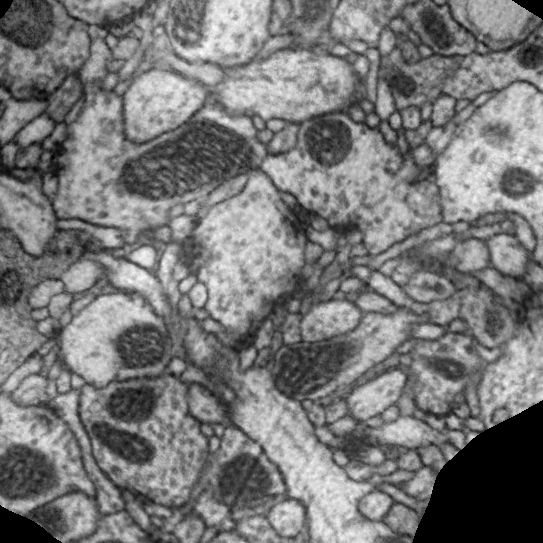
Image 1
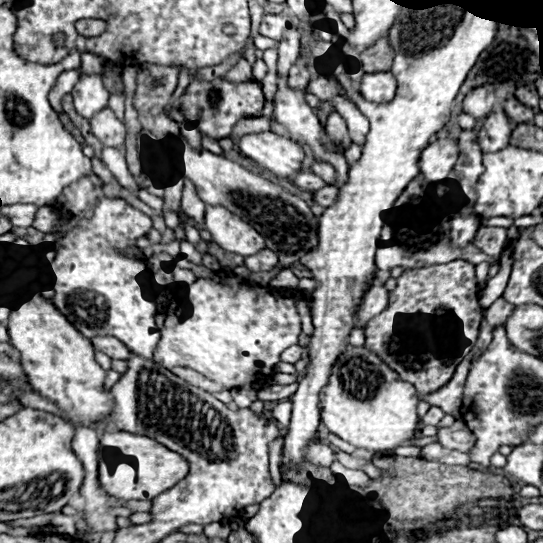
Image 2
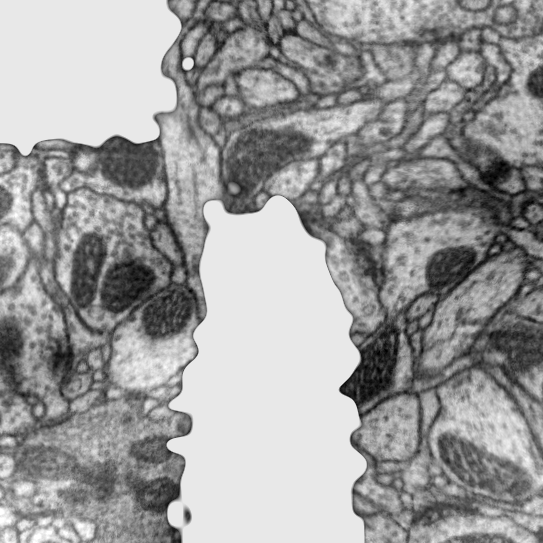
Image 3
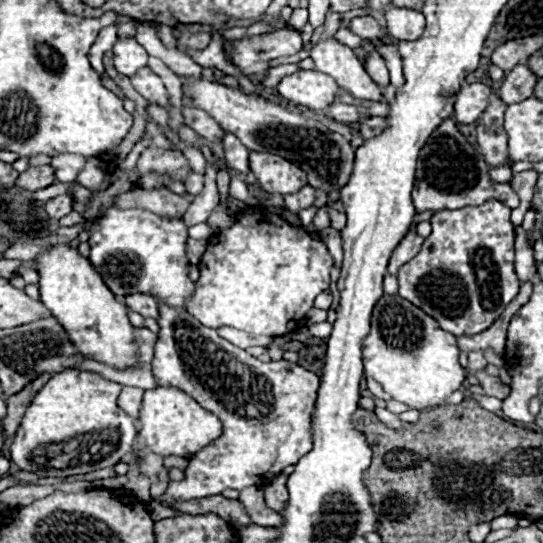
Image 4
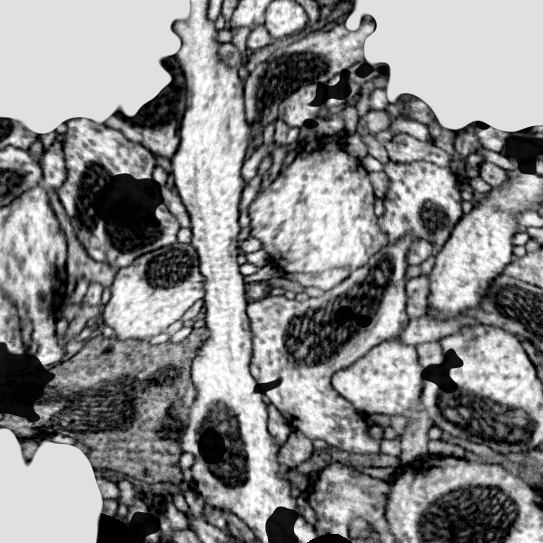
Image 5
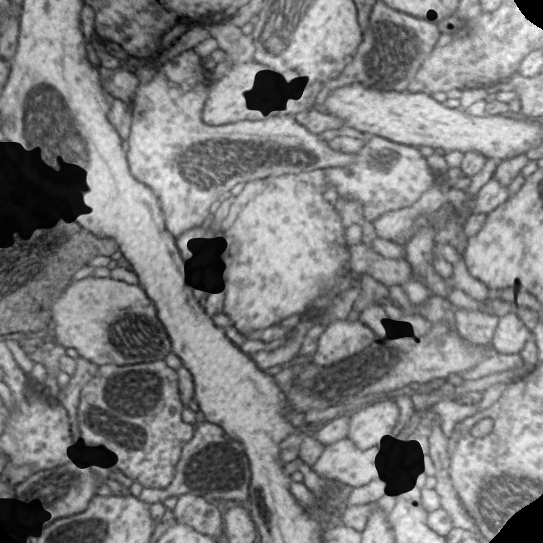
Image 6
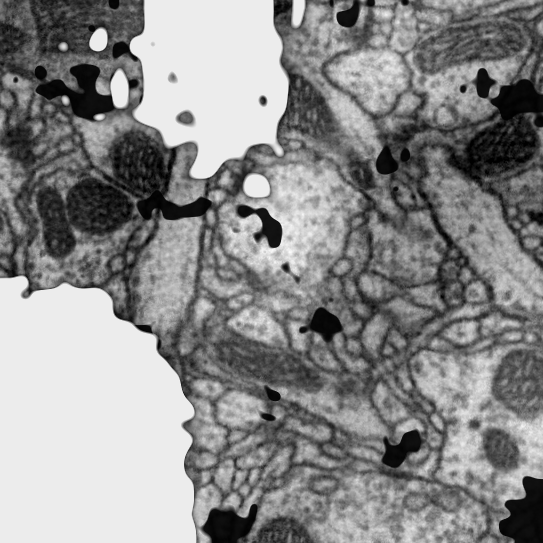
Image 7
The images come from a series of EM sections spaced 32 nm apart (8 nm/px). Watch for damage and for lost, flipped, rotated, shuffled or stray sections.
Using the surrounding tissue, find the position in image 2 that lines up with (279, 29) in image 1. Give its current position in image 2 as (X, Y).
(12, 402)

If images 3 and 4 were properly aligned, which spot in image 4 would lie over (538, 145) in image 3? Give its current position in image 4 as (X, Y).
(62, 131)

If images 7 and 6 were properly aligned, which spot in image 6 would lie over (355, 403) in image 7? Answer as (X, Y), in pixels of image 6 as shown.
(451, 346)

